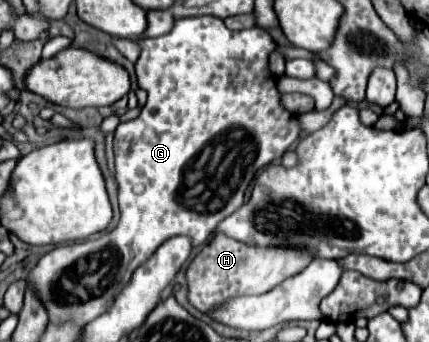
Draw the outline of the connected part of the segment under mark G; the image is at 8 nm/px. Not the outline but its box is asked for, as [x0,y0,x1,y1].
[27,16,334,326]

